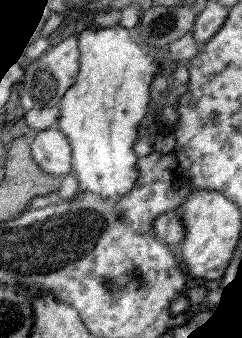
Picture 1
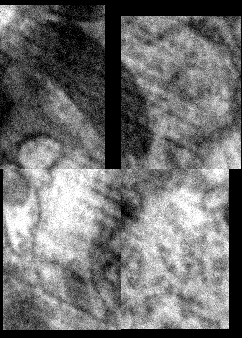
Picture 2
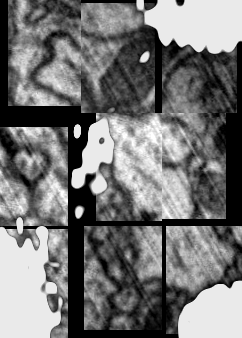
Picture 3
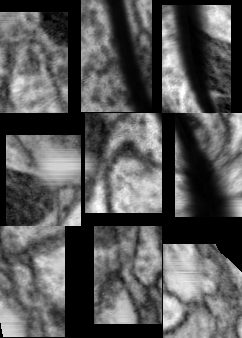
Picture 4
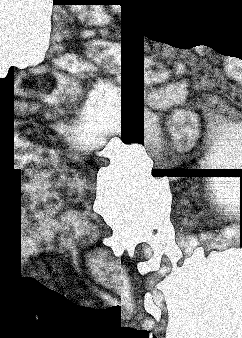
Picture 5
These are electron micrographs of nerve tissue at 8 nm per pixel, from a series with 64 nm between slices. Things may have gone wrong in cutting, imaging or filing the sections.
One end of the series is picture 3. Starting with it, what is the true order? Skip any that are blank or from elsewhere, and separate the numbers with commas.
3, 1, 2, 5, 4

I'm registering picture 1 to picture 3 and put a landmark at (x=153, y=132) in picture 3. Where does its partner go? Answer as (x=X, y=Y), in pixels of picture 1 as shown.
(x=88, y=187)

